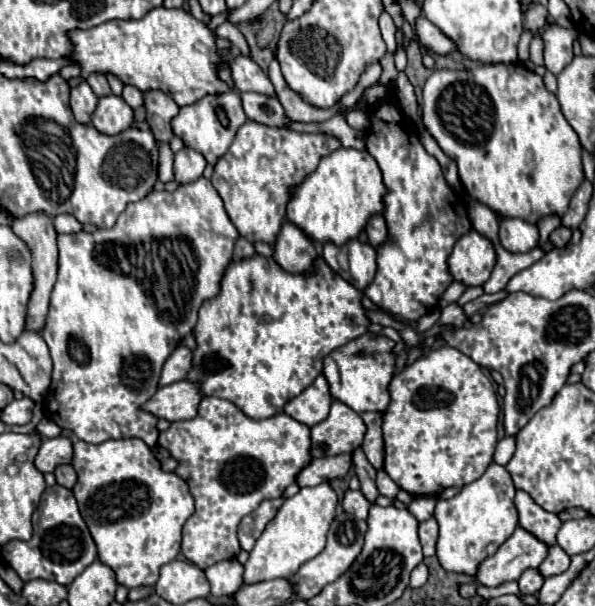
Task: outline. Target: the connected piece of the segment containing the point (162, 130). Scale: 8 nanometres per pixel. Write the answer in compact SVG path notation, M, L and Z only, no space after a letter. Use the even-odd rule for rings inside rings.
M147 91L143 95L145 95L145 107L147 107L147 123L157 135L157 141L169 143L175 137L171 129L171 121L179 113L177 103L173 103L173 99L169 99L169 95L161 91Z

